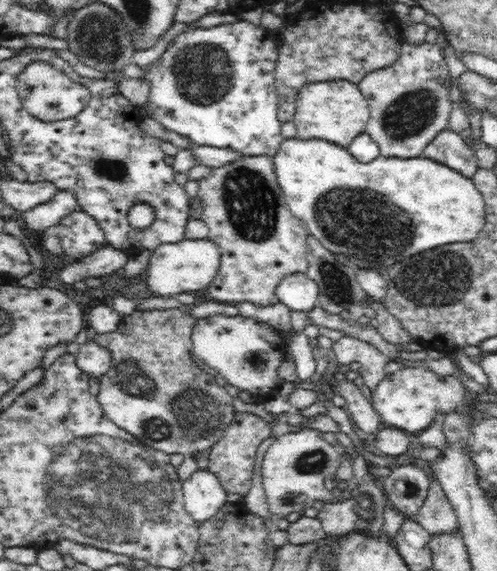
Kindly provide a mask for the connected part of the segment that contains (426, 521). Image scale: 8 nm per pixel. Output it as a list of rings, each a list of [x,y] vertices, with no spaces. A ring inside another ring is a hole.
[[[438,479],[430,482],[427,497],[416,513],[414,520],[423,526],[429,536],[432,534],[450,534],[459,529],[454,508],[446,493],[443,492]]]

